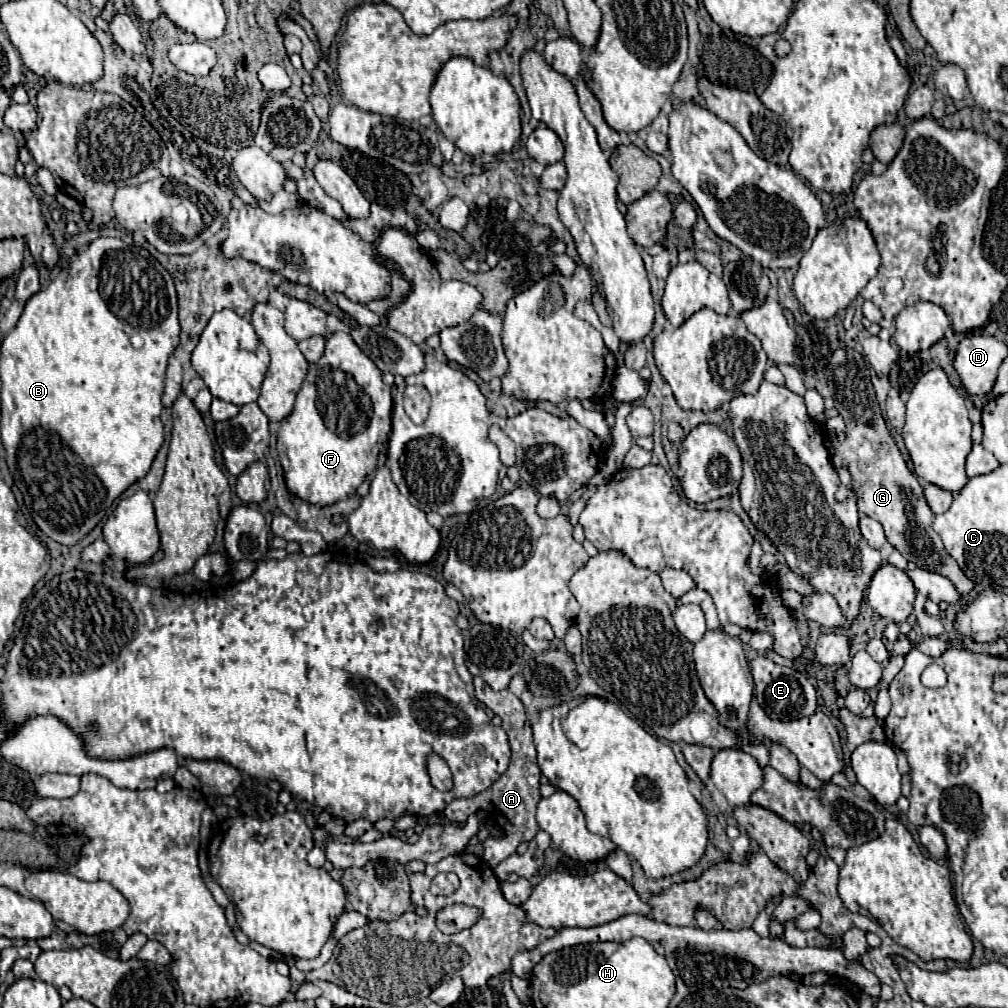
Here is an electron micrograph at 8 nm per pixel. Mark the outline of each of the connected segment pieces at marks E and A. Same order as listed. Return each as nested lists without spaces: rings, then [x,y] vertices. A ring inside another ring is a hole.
[[[757,655],[751,661],[751,673],[753,673],[753,679],[755,679],[755,695],[757,695],[757,701],[759,701],[759,705],[765,709],[765,713],[771,719],[795,721],[795,719],[801,719],[801,717],[807,717],[807,715],[813,715],[815,713],[815,707],[817,707],[815,687],[797,669],[777,665],[771,659],[767,659],[763,655]]]
[[[475,677],[475,697],[481,703],[485,703],[495,715],[499,715],[503,719],[503,729],[509,737],[511,751],[513,751],[509,769],[493,783],[491,789],[487,789],[475,797],[477,805],[473,807],[473,811],[477,811],[477,809],[487,811],[489,817],[493,817],[505,831],[505,835],[501,839],[491,837],[483,843],[483,847],[485,847],[483,861],[489,863],[489,867],[497,867],[501,861],[505,861],[509,855],[513,855],[517,851],[517,845],[521,841],[531,841],[535,837],[535,833],[539,831],[539,825],[535,821],[535,809],[541,799],[541,795],[539,795],[541,769],[537,765],[537,751],[535,751],[535,743],[533,743],[531,723],[525,715],[525,707],[521,703],[521,699],[517,699],[509,689],[493,691],[481,677]]]

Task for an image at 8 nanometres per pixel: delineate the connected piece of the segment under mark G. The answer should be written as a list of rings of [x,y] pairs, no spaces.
[[[839,347],[825,369],[827,385],[831,397],[835,399],[835,409],[845,419],[847,439],[839,443],[835,436],[829,436],[828,449],[830,461],[839,467],[847,465],[853,475],[853,489],[859,495],[859,511],[879,521],[885,529],[887,541],[903,553],[907,561],[913,561],[921,569],[929,569],[947,577],[961,597],[967,597],[973,589],[973,581],[965,577],[957,561],[945,551],[941,537],[933,531],[933,513],[923,497],[923,489],[917,477],[907,469],[887,425],[881,417],[879,403],[871,385],[871,371],[863,355],[849,347]]]

